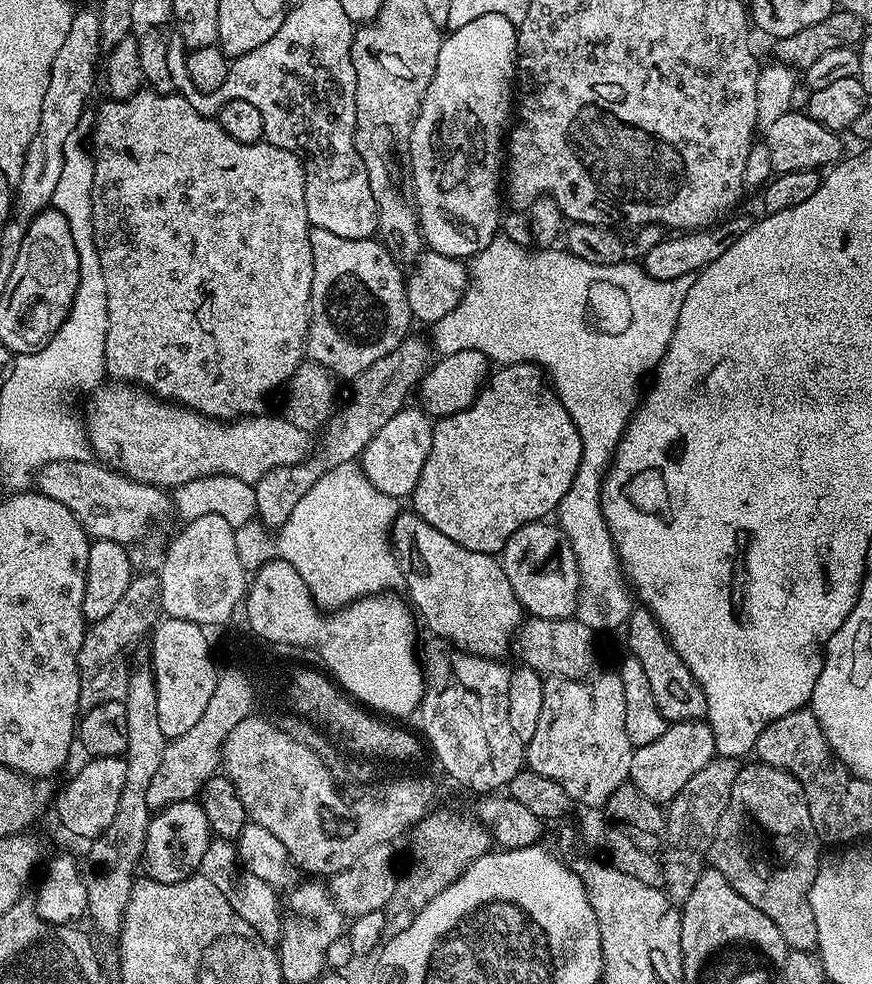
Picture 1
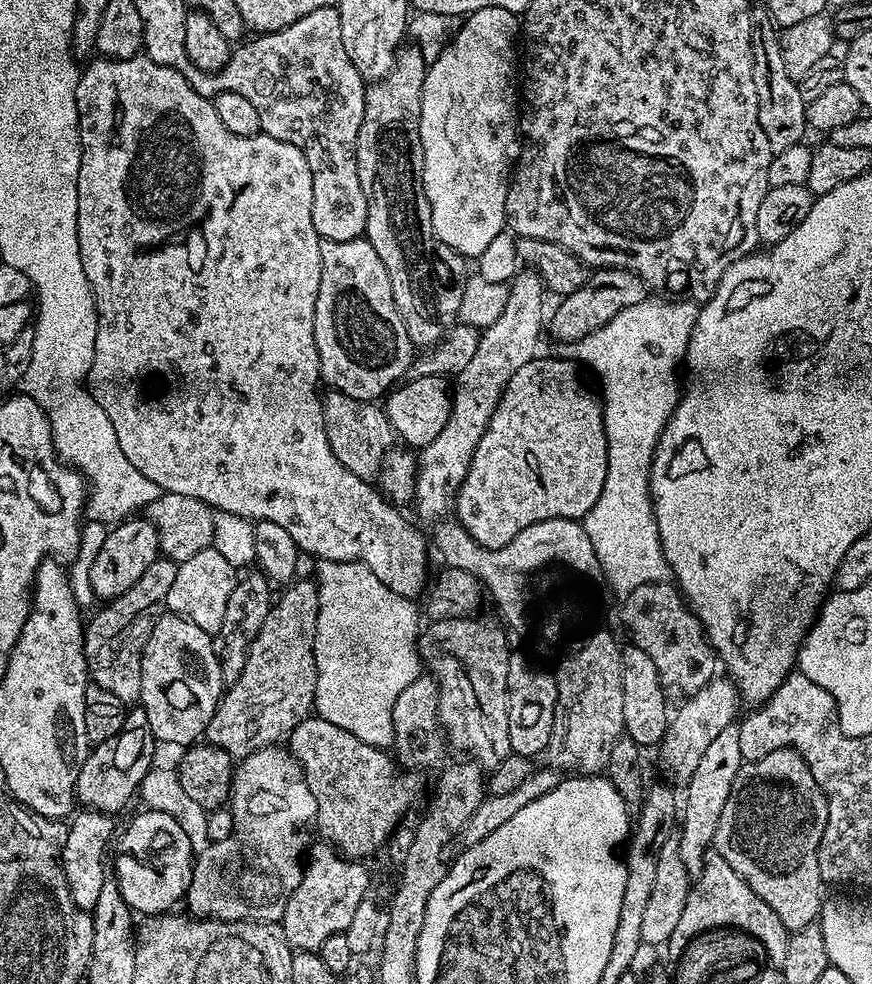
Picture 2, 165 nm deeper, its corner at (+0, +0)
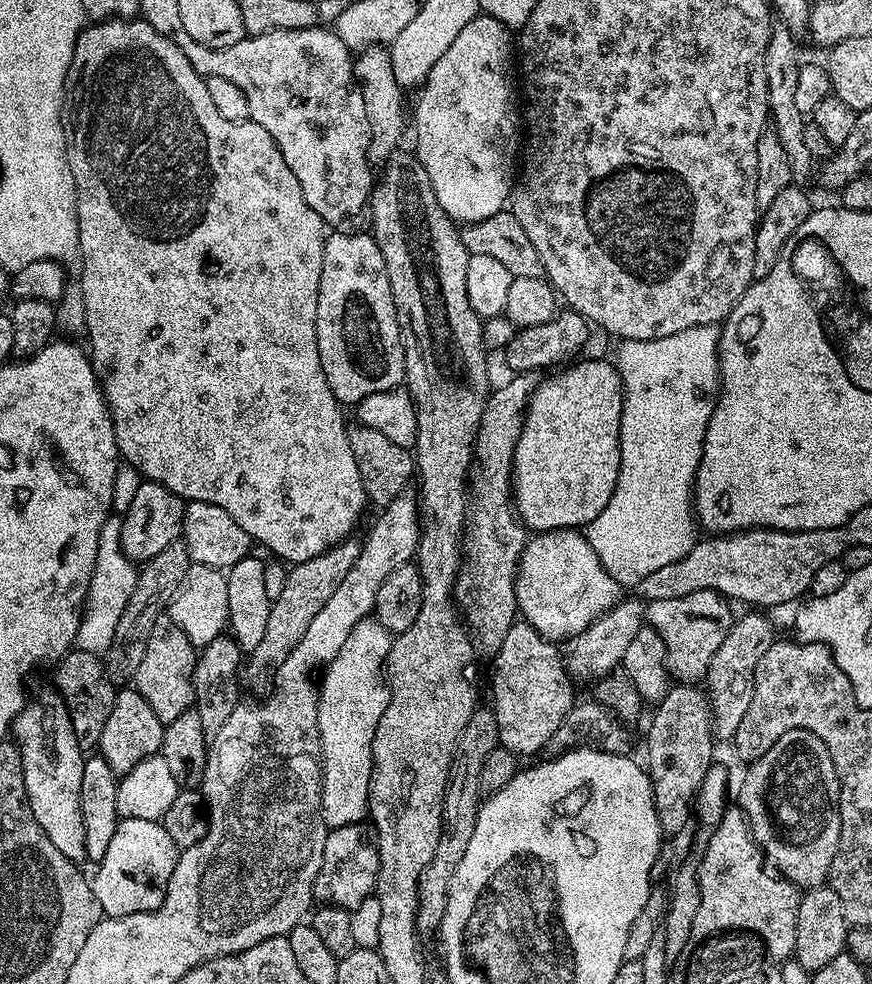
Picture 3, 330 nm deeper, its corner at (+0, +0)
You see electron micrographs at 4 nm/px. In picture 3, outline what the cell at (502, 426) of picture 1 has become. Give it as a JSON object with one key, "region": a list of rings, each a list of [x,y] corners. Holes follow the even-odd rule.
{"region":[[[580,360],[557,371],[549,380],[541,379],[524,414],[524,425],[512,455],[512,491],[517,517],[525,529],[533,533],[554,531],[557,528],[583,529],[598,514],[614,486],[620,469],[620,419],[624,405],[624,387],[615,363],[608,360]]]}

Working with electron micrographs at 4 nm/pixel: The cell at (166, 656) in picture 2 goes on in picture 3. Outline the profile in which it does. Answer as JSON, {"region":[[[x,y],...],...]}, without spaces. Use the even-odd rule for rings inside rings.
{"region":[[[167,614],[156,619],[150,642],[146,642],[146,654],[142,654],[142,662],[138,662],[134,687],[142,694],[142,698],[146,698],[146,702],[150,702],[150,710],[154,710],[154,714],[158,714],[165,725],[174,722],[178,714],[193,707],[196,691],[192,679],[197,655],[197,649],[192,647],[192,643]]]}

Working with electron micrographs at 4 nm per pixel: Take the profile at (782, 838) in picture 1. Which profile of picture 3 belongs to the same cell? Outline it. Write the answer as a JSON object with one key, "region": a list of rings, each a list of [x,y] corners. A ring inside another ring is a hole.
{"region":[[[790,730],[782,734],[762,758],[751,761],[745,768],[748,769],[740,784],[738,807],[744,811],[754,842],[763,852],[765,861],[801,890],[825,887],[840,833],[840,783],[826,742],[810,734],[810,730]]]}

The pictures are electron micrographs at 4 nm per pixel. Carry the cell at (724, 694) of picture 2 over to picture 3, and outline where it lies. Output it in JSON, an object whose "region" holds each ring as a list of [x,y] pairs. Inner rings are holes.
{"region":[[[752,610],[749,616],[735,621],[732,629],[722,638],[722,646],[710,658],[708,675],[706,677],[706,691],[712,701],[712,731],[717,737],[731,741],[736,735],[738,725],[750,706],[750,698],[754,698],[754,682],[756,681],[756,667],[758,658],[770,650],[774,639],[772,624],[759,611]]]}

